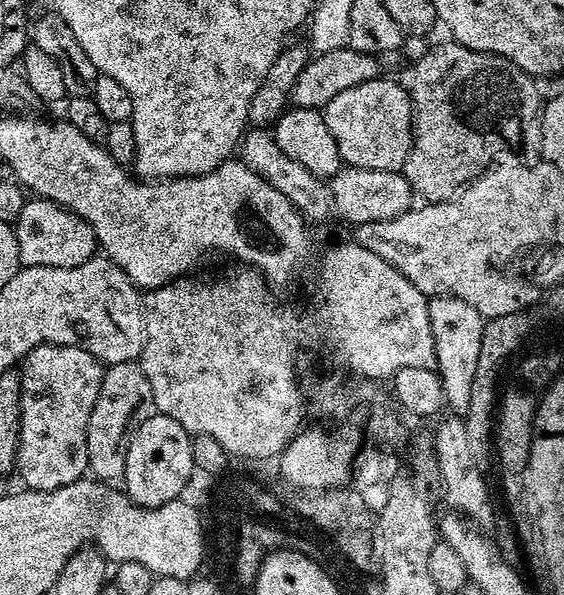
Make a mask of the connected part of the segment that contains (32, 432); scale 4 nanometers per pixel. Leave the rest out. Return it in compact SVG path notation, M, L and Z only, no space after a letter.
M42 344L21 362L21 430L17 475L30 490L57 490L88 475L87 427L104 365L77 344Z

